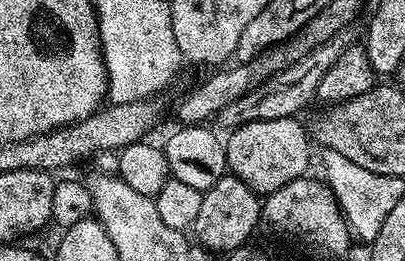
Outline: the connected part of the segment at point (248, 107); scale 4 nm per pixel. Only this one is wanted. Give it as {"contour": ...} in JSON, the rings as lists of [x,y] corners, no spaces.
{"contour":[[[352,26],[344,28],[338,34],[334,34],[334,38],[322,42],[317,48],[311,48],[301,60],[294,62],[289,68],[283,68],[281,72],[264,80],[254,90],[242,94],[242,98],[230,102],[230,106],[222,106],[218,123],[225,130],[231,130],[240,127],[241,124],[259,120],[299,117],[301,115],[299,112],[308,103],[316,100],[318,82],[322,82],[326,70],[330,70],[330,66],[334,66],[334,62],[338,62],[338,58],[342,58],[342,54],[351,44],[357,43],[358,37],[356,37],[354,29],[355,27]]]}

